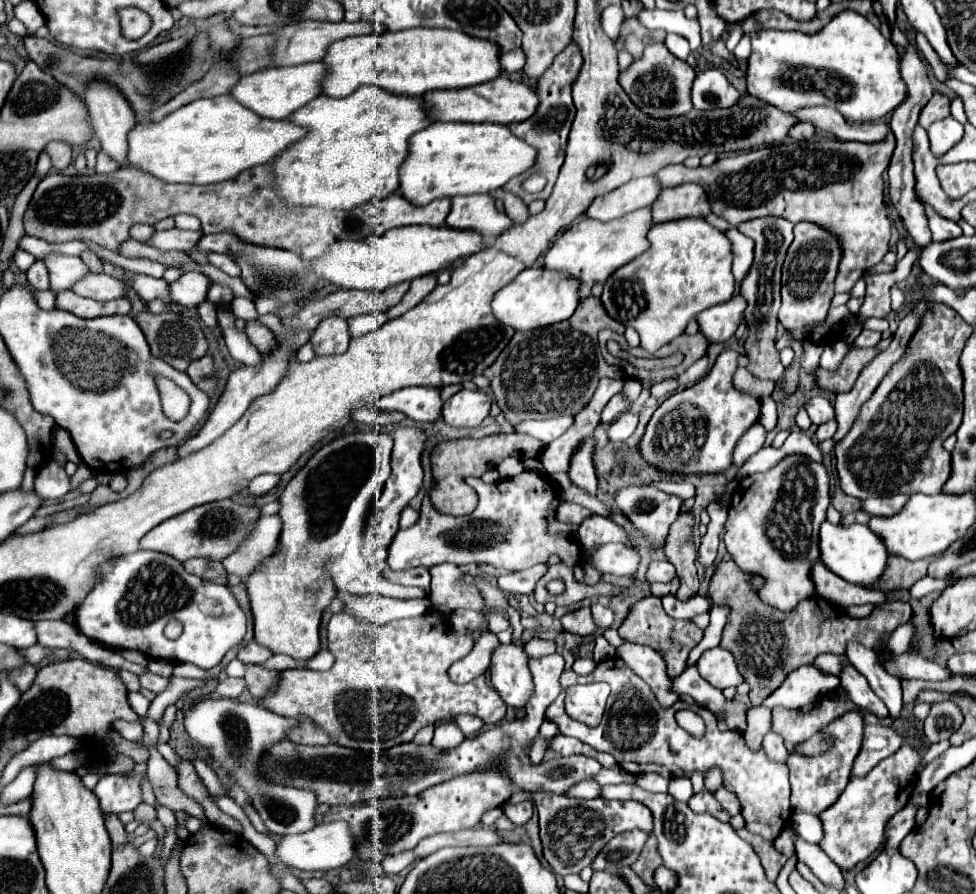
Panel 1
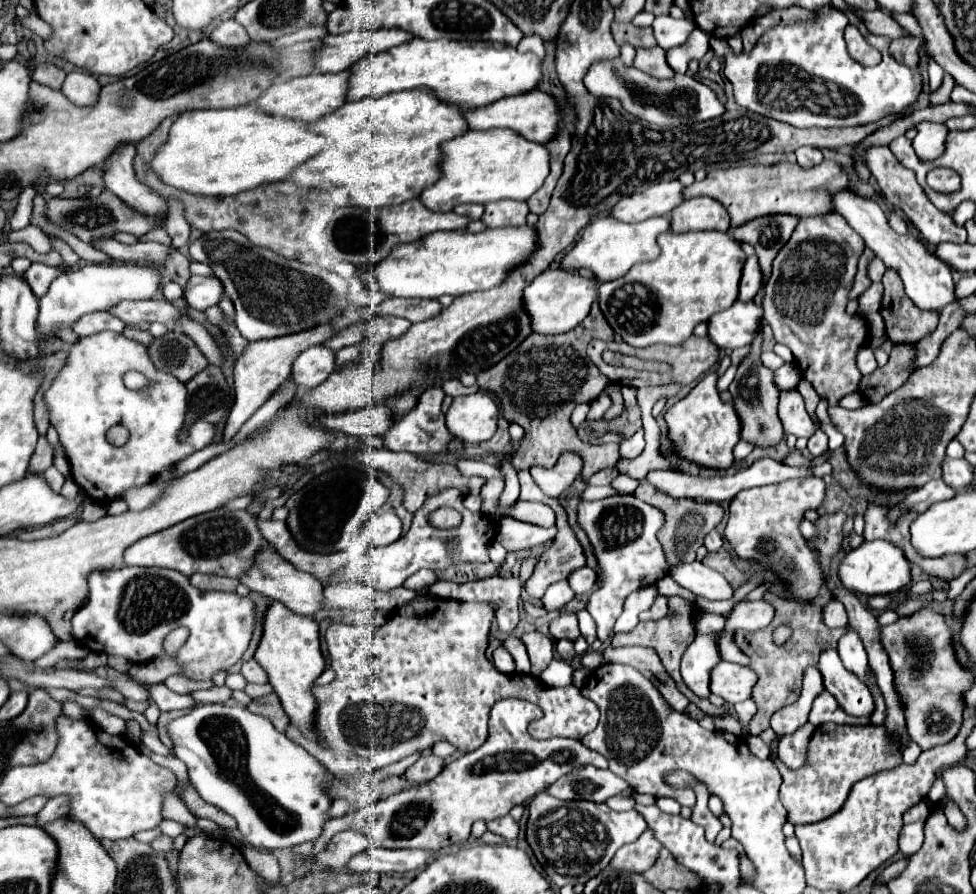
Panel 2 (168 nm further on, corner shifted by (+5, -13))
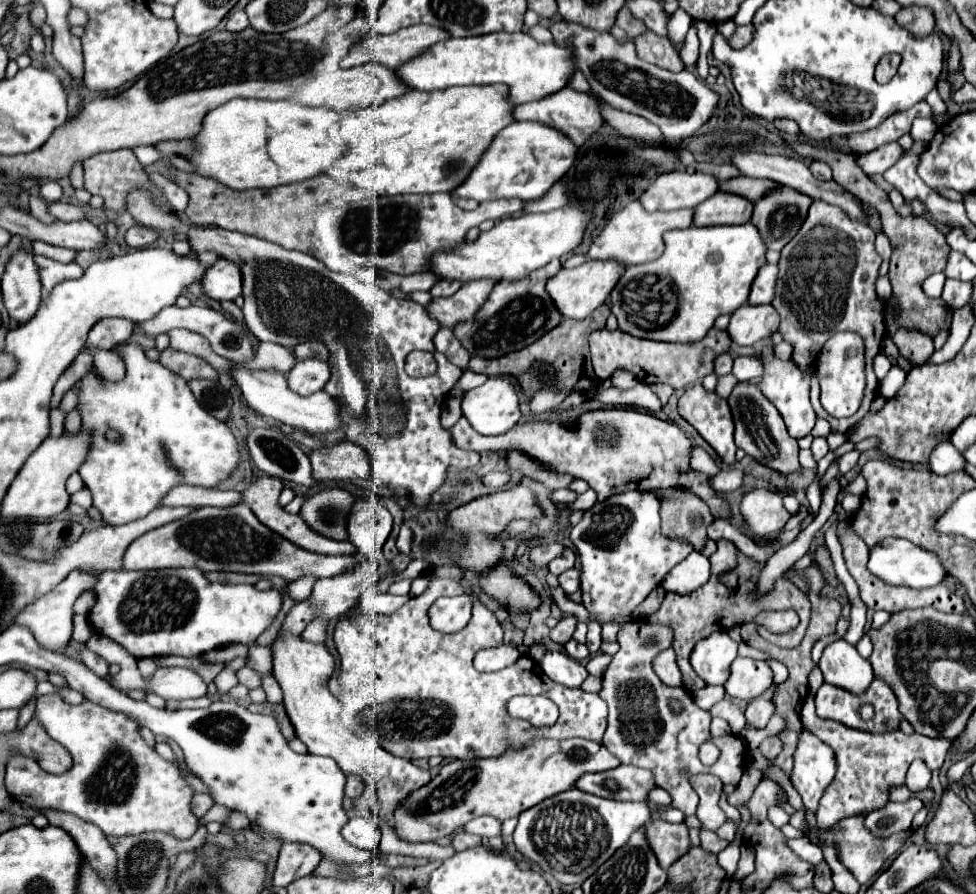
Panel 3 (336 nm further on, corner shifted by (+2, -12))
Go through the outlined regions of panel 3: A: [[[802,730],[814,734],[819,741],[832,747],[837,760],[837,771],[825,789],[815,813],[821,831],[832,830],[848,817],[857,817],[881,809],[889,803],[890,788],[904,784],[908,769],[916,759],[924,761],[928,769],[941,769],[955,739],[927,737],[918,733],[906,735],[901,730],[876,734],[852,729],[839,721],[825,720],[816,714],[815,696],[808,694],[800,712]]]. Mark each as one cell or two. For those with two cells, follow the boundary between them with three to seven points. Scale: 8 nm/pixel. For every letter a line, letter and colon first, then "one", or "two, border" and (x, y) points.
A: one

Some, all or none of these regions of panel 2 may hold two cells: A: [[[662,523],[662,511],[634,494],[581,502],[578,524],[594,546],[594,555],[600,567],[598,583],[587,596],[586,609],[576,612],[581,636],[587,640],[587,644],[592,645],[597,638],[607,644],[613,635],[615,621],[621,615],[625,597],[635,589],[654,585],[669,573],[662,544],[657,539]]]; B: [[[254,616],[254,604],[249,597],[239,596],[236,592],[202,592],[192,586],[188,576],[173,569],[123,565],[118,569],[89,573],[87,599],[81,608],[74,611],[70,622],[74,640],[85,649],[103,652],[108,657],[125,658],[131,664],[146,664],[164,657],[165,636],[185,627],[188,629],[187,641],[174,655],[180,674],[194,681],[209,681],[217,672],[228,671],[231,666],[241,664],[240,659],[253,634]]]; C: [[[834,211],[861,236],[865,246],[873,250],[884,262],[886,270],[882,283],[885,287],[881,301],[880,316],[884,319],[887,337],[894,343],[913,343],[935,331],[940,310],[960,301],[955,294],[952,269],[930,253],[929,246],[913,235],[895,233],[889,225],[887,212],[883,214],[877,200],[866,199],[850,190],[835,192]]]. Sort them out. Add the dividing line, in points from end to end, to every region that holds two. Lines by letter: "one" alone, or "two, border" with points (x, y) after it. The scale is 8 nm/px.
A: two, border (586, 608), (586, 611), (596, 625), (598, 637)
B: one
C: two, border (888, 269), (896, 272), (904, 293), (920, 309), (939, 313)

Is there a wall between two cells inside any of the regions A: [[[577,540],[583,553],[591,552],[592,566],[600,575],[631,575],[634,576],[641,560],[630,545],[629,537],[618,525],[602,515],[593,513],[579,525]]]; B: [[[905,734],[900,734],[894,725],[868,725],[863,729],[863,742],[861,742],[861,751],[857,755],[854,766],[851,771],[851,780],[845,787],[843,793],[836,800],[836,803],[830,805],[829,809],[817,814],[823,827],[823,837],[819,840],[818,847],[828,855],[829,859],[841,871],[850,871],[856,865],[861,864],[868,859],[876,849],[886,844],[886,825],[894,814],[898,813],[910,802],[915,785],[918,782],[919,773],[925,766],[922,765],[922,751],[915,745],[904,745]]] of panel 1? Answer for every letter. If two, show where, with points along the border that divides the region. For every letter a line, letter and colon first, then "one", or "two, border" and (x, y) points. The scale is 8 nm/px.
A: two, border (629, 545), (613, 541), (600, 544), (595, 548)
B: two, border (903, 745), (880, 760), (863, 775), (851, 776)

